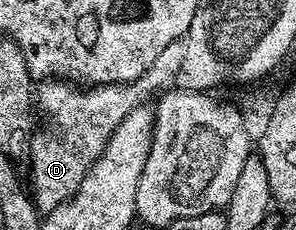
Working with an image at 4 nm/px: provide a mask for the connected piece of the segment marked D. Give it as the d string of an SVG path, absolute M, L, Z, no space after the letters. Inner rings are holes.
M186 37L174 40L160 51L156 62L152 63L140 79L128 84L106 84L85 88L86 91L76 91L77 88L65 80L48 79L41 84L41 88L37 88L36 99L39 108L41 105L56 123L50 131L42 134L39 132L33 136L28 160L29 166L32 165L32 197L39 212L50 212L74 196L87 171L102 156L111 135L126 115L141 106L146 97L164 85L171 86L170 83L177 80L187 51Z

